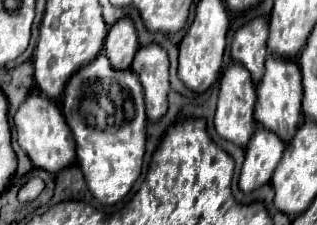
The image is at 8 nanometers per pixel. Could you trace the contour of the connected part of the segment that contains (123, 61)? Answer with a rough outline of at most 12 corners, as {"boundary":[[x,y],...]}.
{"boundary":[[129,18],[109,28],[105,54],[115,70],[127,70],[139,50]]}

